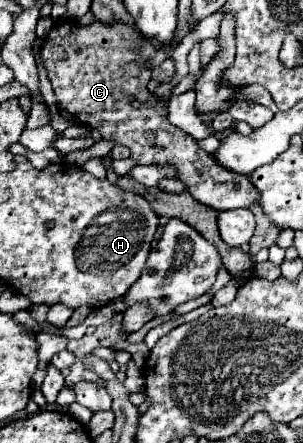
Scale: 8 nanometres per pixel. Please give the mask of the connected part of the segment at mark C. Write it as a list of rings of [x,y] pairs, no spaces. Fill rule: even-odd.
[[[64,21],[48,33],[40,59],[46,67],[58,105],[66,109],[76,123],[100,129],[104,139],[114,139],[116,143],[126,145],[138,165],[160,163],[176,167],[178,177],[190,195],[216,211],[240,209],[258,203],[260,193],[248,177],[220,167],[206,151],[202,151],[194,137],[166,121],[168,111],[164,103],[154,107],[144,105],[140,109],[130,105],[134,99],[142,103],[148,101],[146,85],[152,77],[152,69],[144,67],[144,63],[152,53],[156,53],[152,43],[144,41],[134,27],[128,27],[122,21],[114,25],[94,21],[86,27],[76,21]],[[64,57],[68,57],[68,61],[62,61]]]

